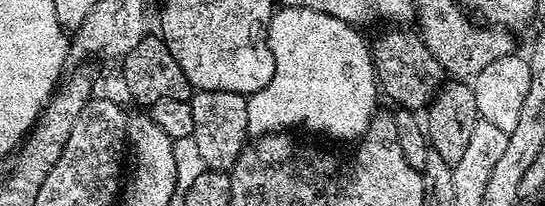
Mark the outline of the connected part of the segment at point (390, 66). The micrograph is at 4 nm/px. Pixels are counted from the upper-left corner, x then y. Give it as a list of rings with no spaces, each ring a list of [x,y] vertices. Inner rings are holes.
[[[388,27],[375,42],[371,42],[372,64],[376,66],[376,80],[379,88],[401,109],[413,111],[427,110],[433,97],[444,84],[446,74],[442,63],[426,47],[424,38],[419,32],[408,30],[408,27]]]

